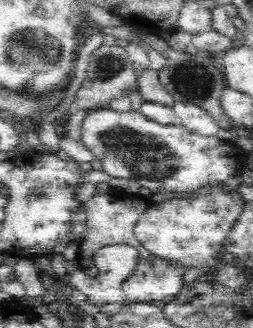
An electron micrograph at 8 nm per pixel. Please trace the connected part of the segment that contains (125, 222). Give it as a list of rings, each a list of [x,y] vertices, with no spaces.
[[[110,190],[108,194],[98,194],[98,196],[90,198],[84,206],[86,206],[86,216],[88,216],[84,236],[88,236],[88,238],[82,242],[80,256],[76,258],[76,266],[80,270],[84,270],[88,276],[98,276],[94,256],[102,248],[126,244],[126,246],[132,246],[132,248],[138,250],[136,268],[132,270],[128,280],[124,280],[124,284],[122,284],[122,290],[124,290],[124,296],[126,296],[128,304],[160,304],[162,306],[168,300],[174,300],[174,296],[184,290],[184,284],[182,284],[184,272],[182,272],[182,268],[168,266],[162,258],[152,256],[148,252],[148,248],[144,248],[134,236],[134,228],[136,228],[140,216],[150,208],[150,200],[130,196],[130,194],[122,194],[118,190]]]

